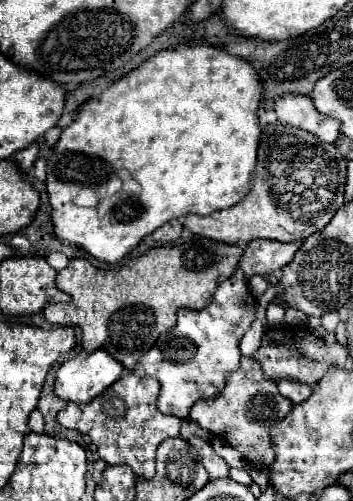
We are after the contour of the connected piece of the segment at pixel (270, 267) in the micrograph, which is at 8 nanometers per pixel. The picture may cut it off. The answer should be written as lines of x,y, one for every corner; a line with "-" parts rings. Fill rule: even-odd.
251,240
239,260
239,268
247,280
255,274
267,276
289,264
299,250
301,242
275,242
275,240

